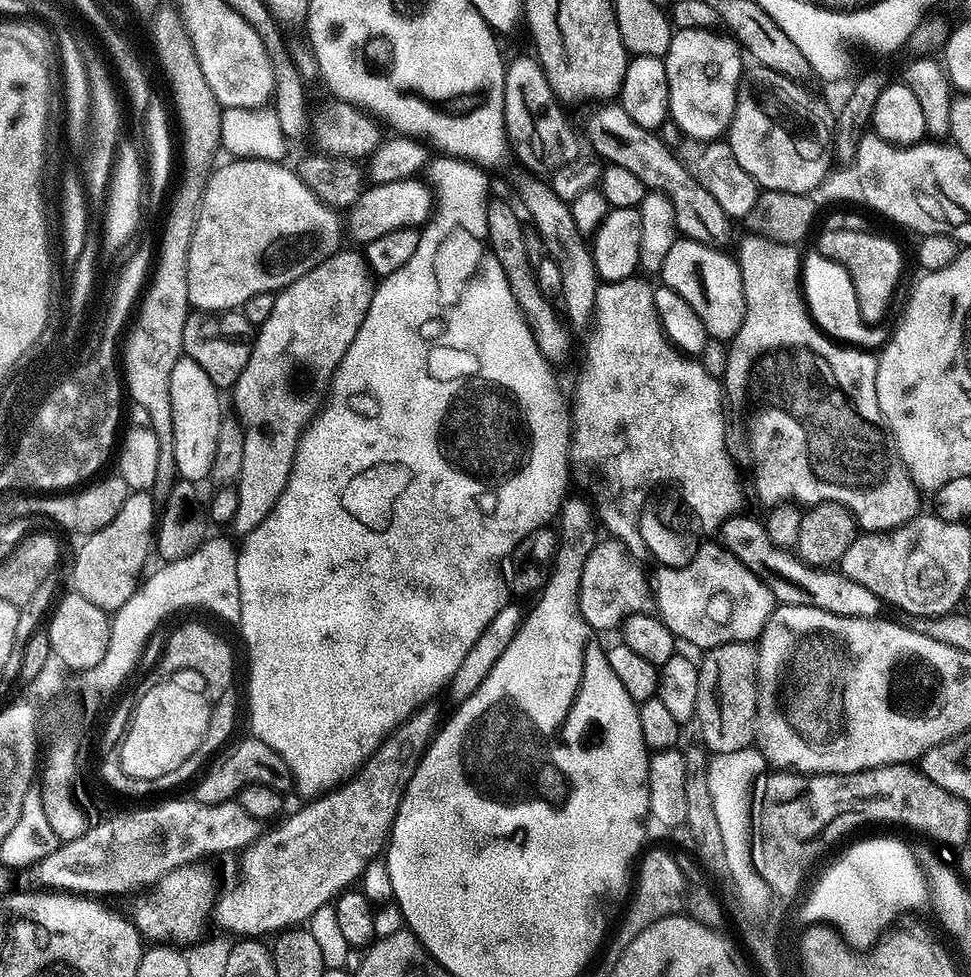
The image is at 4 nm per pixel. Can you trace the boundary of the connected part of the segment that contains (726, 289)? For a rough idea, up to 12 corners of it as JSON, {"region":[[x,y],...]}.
{"region":[[678,238],[658,276],[690,302],[711,339],[746,314],[729,253]]}

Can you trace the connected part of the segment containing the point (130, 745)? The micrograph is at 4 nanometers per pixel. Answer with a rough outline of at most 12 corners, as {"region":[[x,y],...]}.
{"region":[[153,683],[118,745],[121,770],[178,770],[206,734],[205,693]]}

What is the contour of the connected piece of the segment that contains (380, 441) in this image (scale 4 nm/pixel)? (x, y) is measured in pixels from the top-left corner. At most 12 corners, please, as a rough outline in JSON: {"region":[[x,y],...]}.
{"region":[[429,159],[239,545],[248,720],[304,798],[435,697],[574,420]]}

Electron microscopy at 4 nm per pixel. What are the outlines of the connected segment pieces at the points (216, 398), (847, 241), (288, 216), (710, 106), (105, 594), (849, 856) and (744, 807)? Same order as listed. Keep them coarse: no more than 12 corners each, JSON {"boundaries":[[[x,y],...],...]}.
{"boundaries":[[[174,362],[170,398],[181,480],[212,475],[226,422],[210,374]],[[824,228],[815,251],[842,266],[879,325],[900,284],[900,248],[879,231]],[[291,167],[209,175],[188,302],[240,310],[341,251],[341,213]],[[712,28],[673,31],[668,114],[692,140],[732,125],[741,49]],[[129,491],[110,526],[85,535],[75,591],[112,614],[154,548],[153,493]],[[898,838],[852,845],[802,915],[866,950],[927,896]],[[757,747],[715,753],[710,794],[743,902],[773,891],[753,866],[752,786],[768,763]]]}

